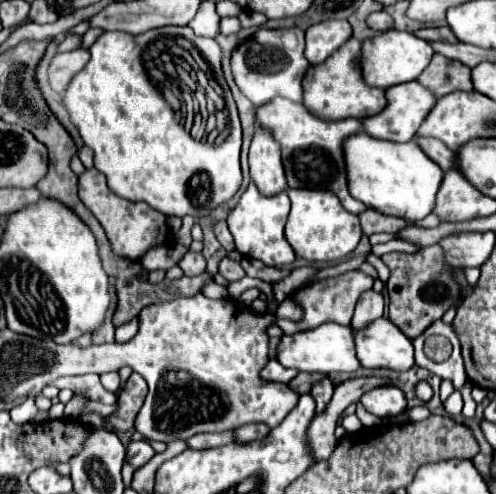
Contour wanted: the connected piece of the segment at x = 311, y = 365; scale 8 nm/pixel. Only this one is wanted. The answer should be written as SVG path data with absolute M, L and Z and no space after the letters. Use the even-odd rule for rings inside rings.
M334 322L322 324L314 330L298 332L294 336L282 336L278 346L278 362L286 368L296 368L300 372L318 372L318 374L332 374L344 372L354 374L360 368L360 360L356 358L356 344L354 344L354 330L350 326L340 326Z

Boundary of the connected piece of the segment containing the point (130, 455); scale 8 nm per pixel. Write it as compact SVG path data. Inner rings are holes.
M146 440L130 442L128 448L126 448L126 462L128 462L134 470L138 470L140 466L144 466L152 456L154 456L154 450L152 450L152 446L150 446Z

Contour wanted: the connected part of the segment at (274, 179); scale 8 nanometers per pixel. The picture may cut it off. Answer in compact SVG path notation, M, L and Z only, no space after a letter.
M256 126L250 144L250 176L262 194L278 194L286 188L286 176L280 158L280 144L276 142L272 130Z

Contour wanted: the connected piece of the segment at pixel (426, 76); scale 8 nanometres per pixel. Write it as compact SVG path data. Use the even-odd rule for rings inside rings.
M434 54L430 66L420 74L418 82L440 96L446 96L456 90L470 92L474 88L470 74L472 70L466 64L444 58L442 54Z

